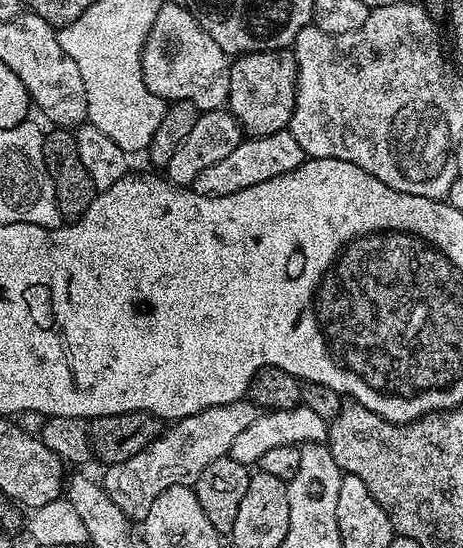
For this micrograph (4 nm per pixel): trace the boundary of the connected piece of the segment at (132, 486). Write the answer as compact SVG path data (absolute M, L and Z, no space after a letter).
M238 401L208 407L194 415L176 420L162 430L161 436L151 441L135 457L106 466L103 486L115 505L132 521L144 521L155 505L155 497L172 487L193 487L199 481L199 473L211 461L228 456L231 441L259 414L258 408L249 401Z

